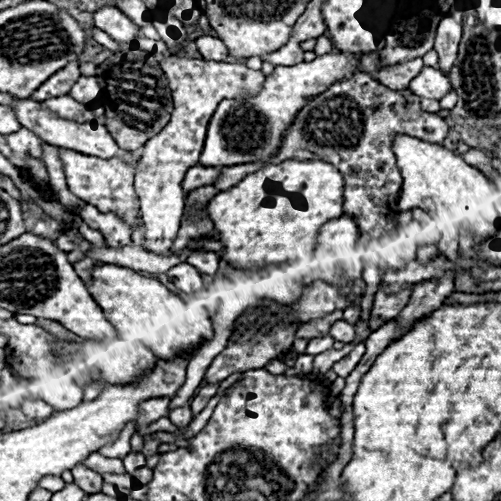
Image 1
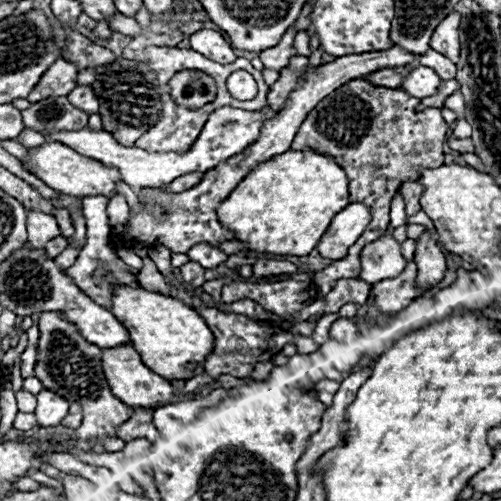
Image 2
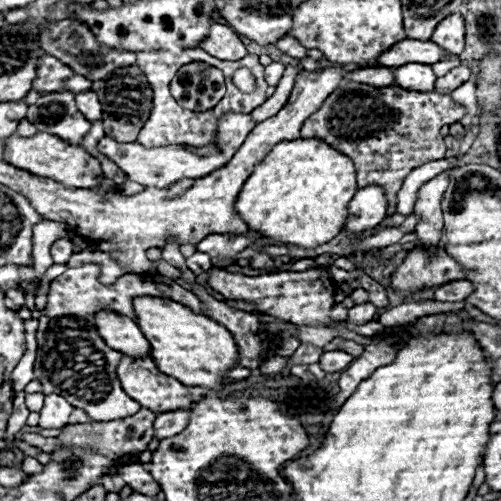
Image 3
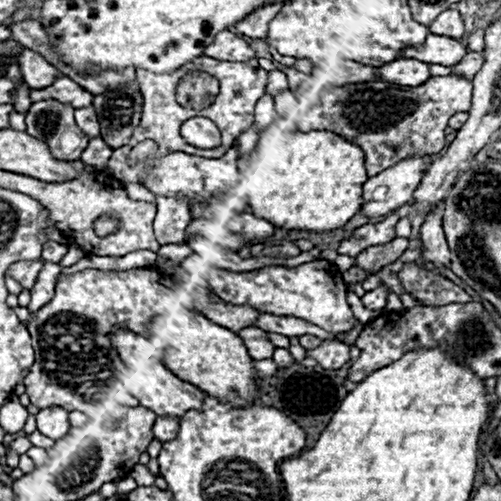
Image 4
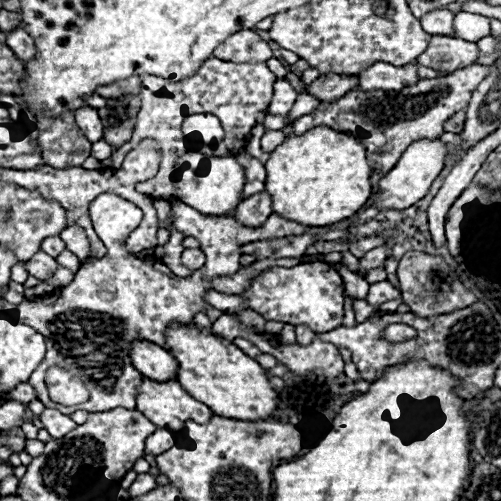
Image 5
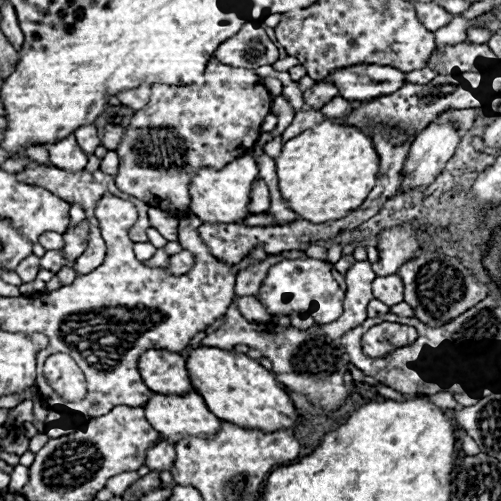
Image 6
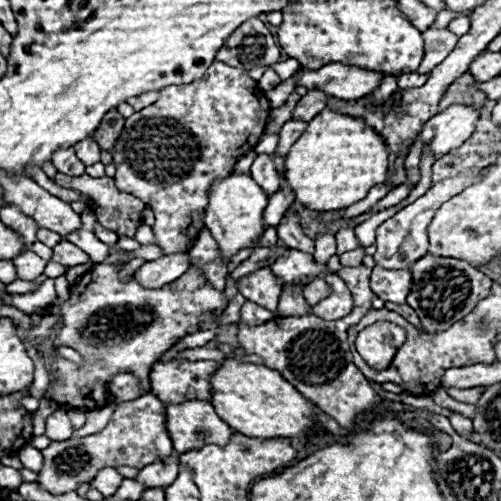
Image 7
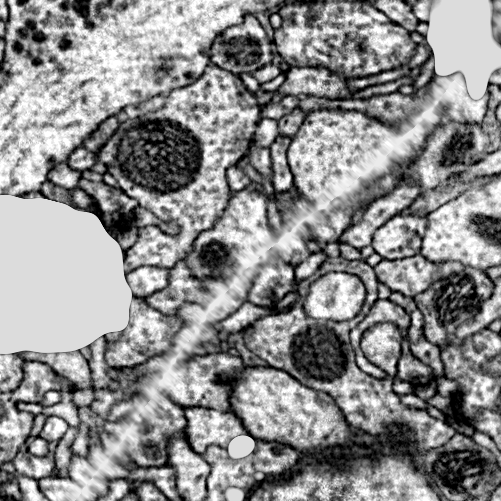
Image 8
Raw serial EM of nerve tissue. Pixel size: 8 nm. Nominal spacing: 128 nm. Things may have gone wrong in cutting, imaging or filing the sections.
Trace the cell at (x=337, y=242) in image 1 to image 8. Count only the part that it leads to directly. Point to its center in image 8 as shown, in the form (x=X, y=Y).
(x=467, y=104)

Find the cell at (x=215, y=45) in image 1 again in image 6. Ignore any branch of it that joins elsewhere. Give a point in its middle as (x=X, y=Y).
(x=250, y=49)

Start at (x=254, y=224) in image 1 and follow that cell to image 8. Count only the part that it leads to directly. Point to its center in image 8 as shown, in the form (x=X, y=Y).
(x=336, y=156)

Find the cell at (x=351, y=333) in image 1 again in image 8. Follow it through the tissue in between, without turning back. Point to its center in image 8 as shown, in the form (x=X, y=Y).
(x=410, y=276)

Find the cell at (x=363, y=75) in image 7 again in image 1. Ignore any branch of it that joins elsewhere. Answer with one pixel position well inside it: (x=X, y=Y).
(x=432, y=84)

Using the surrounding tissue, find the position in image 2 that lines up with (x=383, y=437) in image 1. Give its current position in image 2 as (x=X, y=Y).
(x=384, y=436)

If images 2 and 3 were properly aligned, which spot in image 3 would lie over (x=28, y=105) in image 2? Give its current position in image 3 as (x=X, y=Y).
(x=33, y=102)

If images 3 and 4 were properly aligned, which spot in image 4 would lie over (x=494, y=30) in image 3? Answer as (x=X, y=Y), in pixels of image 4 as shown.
(x=497, y=26)

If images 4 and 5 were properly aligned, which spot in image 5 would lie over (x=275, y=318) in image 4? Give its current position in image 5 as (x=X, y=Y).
(x=272, y=322)

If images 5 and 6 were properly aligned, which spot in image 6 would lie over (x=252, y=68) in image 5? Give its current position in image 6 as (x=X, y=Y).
(x=252, y=68)

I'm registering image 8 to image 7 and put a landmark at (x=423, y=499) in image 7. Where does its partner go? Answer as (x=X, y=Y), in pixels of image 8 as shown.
(x=426, y=495)

